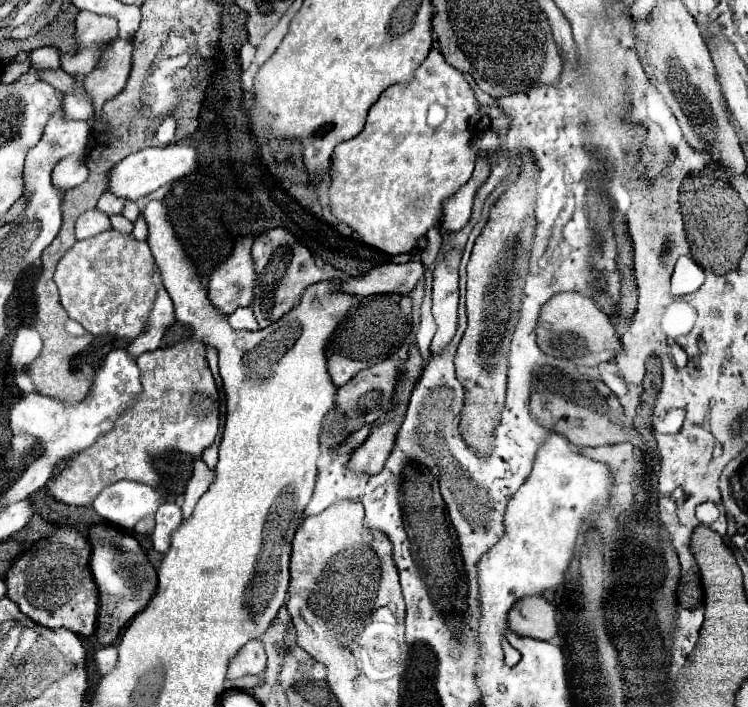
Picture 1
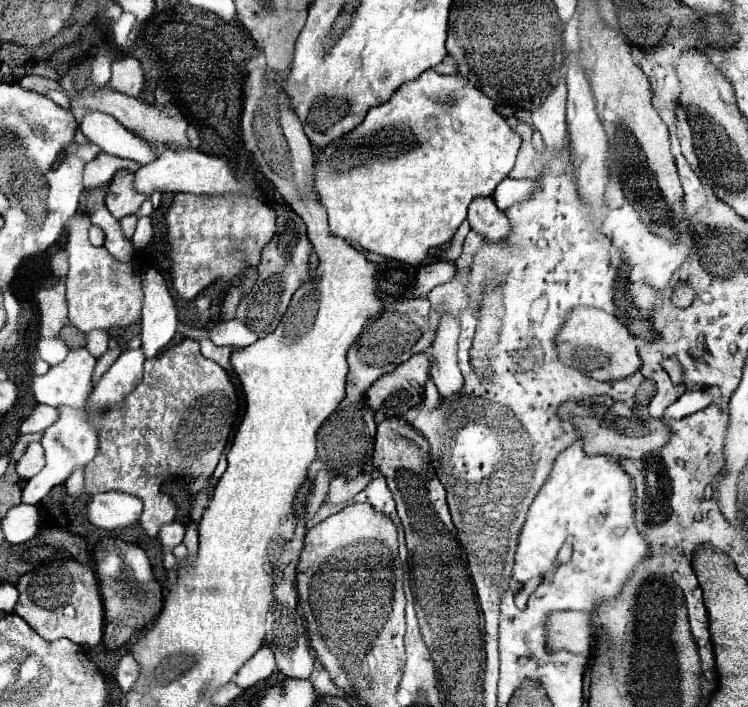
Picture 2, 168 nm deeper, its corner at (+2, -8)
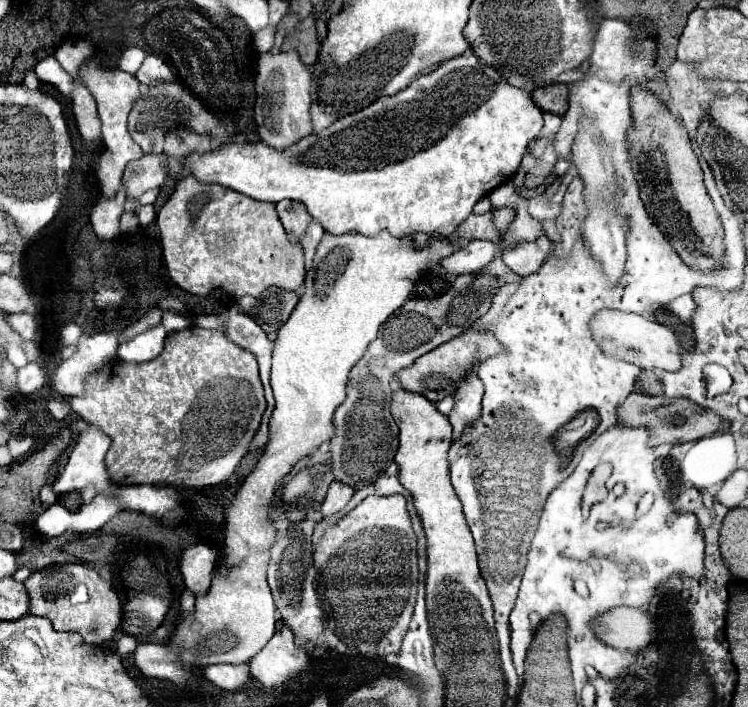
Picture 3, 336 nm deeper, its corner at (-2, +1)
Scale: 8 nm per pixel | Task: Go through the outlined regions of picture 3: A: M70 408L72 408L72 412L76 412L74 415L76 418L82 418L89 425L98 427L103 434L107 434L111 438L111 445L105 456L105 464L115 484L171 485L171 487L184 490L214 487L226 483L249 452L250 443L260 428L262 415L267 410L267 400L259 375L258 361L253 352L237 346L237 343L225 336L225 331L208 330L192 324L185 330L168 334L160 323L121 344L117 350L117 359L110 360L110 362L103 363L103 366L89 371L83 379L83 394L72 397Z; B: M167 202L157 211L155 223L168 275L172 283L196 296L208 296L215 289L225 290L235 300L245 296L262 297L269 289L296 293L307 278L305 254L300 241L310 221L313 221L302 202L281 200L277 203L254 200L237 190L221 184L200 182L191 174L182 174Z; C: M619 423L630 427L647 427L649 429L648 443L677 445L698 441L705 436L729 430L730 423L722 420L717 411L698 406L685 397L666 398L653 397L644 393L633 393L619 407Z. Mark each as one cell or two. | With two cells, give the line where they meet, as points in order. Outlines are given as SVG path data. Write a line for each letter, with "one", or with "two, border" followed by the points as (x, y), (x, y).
A: two, border (168, 334), (163, 350), (152, 359), (141, 362), (117, 359)
B: two, border (275, 203), (275, 210), (283, 228), (294, 240), (299, 242)
C: one

